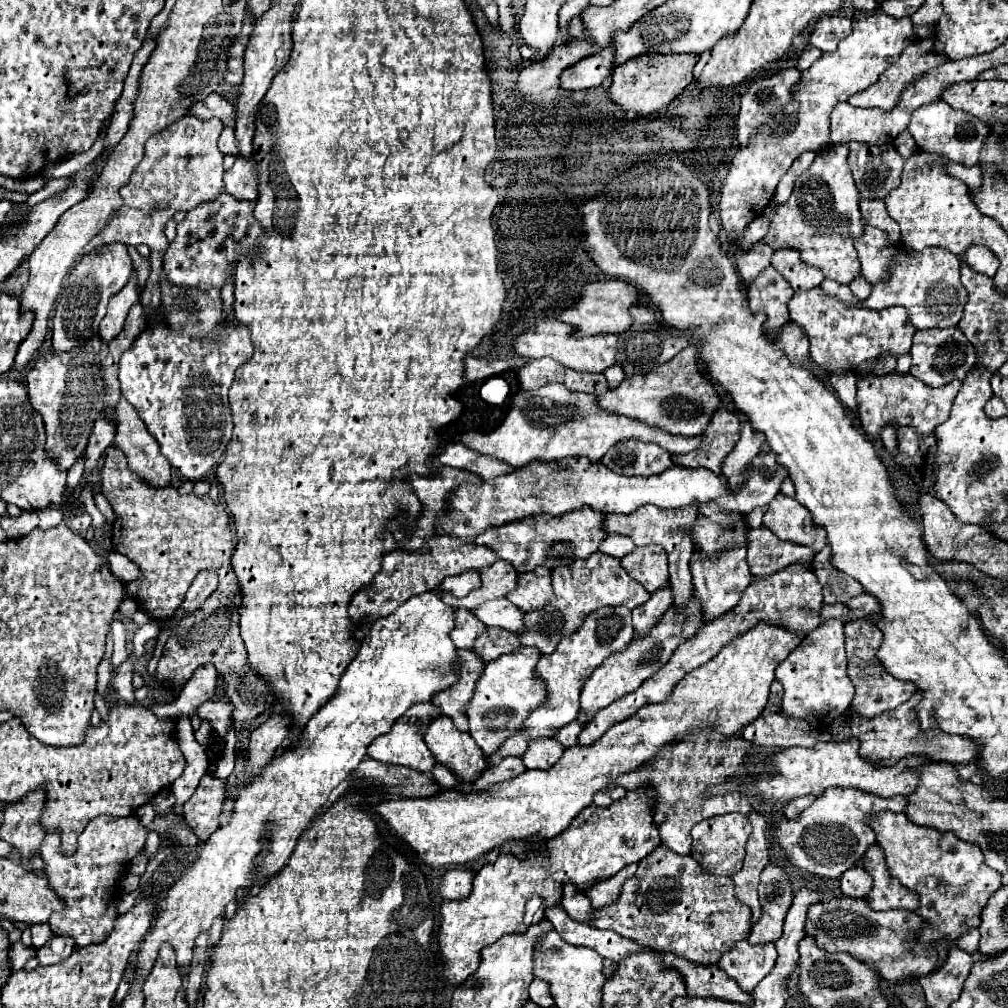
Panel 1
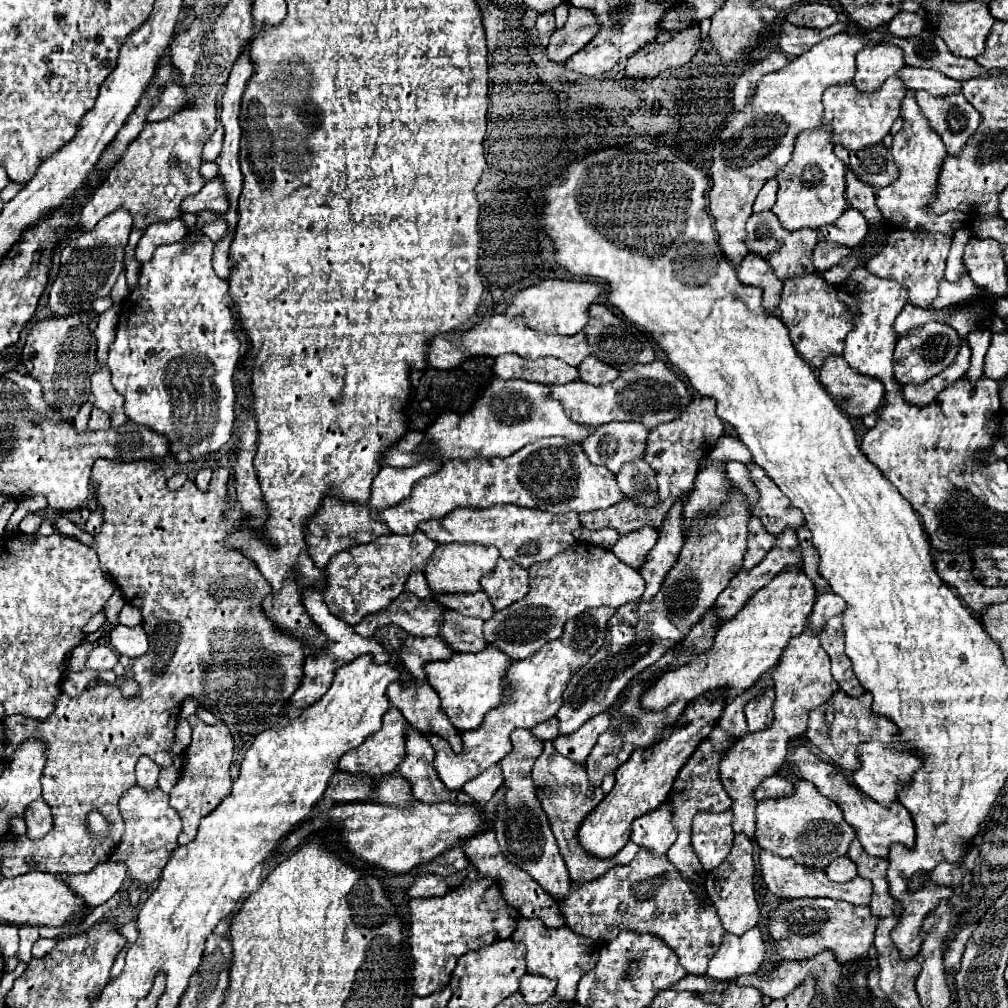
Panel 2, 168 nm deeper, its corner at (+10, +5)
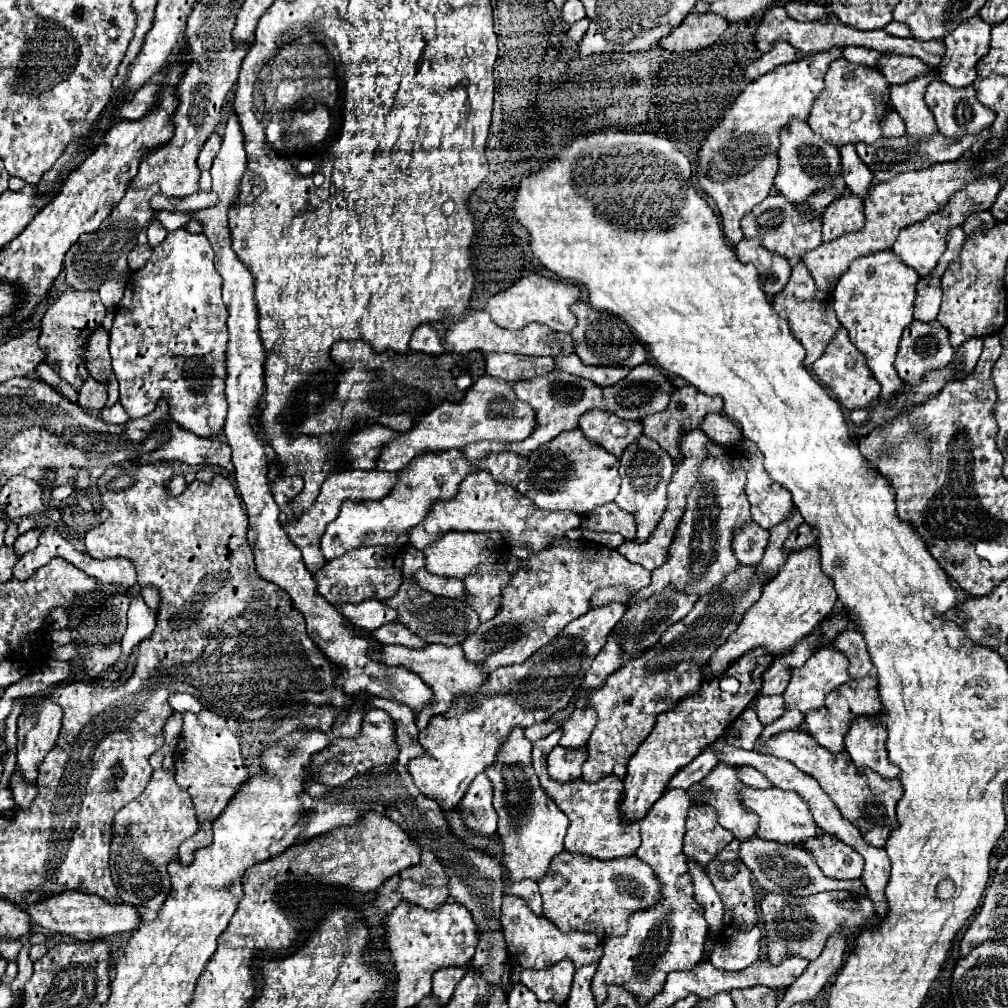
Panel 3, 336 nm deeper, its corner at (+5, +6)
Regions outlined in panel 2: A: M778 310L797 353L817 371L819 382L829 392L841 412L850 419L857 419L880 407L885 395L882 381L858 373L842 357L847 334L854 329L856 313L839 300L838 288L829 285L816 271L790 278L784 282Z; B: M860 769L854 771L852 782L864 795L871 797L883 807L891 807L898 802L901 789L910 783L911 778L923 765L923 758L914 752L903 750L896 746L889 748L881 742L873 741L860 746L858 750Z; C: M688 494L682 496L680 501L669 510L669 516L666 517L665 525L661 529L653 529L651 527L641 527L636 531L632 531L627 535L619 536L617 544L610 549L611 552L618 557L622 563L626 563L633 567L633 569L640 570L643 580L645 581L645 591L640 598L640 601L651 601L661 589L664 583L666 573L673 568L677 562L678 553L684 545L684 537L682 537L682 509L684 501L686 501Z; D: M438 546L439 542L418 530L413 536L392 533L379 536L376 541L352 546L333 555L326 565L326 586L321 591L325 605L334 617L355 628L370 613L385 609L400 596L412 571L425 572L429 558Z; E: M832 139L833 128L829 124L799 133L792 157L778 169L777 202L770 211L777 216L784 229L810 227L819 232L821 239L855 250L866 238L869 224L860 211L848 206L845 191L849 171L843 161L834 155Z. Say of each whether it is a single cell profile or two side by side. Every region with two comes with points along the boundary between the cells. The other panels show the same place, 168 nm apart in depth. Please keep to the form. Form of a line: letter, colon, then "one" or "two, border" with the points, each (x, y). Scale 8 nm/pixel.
A: two, border (841, 356), (837, 354), (830, 355), (822, 363), (818, 371)
B: one
C: two, border (658, 530), (656, 543), (649, 550), (640, 570)
D: one
E: two, border (848, 206), (838, 219), (831, 223), (825, 223), (819, 229), (819, 232)

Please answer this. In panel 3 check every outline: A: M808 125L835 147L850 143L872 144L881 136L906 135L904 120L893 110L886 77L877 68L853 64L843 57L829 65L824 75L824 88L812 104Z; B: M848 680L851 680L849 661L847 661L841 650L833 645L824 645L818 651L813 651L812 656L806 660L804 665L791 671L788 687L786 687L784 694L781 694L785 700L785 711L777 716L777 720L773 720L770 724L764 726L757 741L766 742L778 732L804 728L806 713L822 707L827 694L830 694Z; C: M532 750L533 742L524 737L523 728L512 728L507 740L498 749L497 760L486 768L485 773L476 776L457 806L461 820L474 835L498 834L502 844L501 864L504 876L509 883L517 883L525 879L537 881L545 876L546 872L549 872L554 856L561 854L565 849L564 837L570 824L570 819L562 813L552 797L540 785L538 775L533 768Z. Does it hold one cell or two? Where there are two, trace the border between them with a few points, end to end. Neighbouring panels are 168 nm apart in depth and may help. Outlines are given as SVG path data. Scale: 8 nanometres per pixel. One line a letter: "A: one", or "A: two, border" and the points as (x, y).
A: two, border (892, 108), (880, 121), (881, 135)
B: one
C: two, border (485, 773), (492, 786), (492, 804), (496, 812), (497, 832)

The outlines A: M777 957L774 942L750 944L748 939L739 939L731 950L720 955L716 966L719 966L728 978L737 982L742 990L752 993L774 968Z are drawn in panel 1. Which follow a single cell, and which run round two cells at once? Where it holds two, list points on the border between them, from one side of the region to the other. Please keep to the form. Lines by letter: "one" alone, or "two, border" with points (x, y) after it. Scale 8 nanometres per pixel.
A: one

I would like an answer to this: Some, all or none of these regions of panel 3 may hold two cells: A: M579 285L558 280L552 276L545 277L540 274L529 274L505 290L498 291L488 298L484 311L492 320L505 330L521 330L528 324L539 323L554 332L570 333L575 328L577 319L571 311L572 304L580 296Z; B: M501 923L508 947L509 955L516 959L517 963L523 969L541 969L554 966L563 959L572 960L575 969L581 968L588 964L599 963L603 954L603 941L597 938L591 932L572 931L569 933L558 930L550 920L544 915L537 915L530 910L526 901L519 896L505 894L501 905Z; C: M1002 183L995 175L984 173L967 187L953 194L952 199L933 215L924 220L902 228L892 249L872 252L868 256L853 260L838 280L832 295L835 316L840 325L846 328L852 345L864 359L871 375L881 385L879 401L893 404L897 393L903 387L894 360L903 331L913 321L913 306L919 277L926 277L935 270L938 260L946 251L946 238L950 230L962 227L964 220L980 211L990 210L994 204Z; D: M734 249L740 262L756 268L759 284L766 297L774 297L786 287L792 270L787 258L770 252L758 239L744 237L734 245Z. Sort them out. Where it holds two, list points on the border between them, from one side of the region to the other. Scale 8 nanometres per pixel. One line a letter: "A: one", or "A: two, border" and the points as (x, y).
A: one
B: one
C: two, border (892, 249), (893, 253), (909, 265), (919, 276)
D: one

